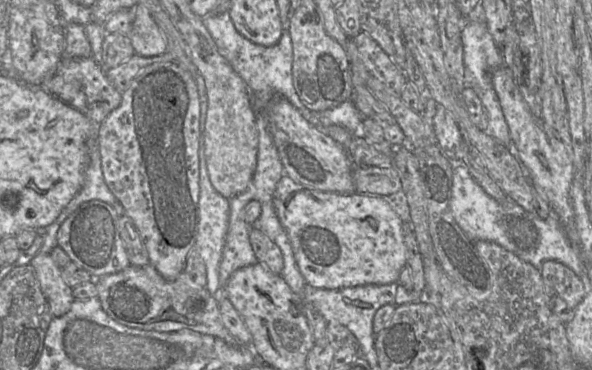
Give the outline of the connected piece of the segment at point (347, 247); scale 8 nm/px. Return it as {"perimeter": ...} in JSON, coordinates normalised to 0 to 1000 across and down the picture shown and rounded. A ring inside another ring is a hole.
{"perimeter":[[[481,470],[466,503],[463,562],[492,651],[502,719],[517,765],[529,778],[571,784],[672,762],[688,714],[679,600],[649,535],[541,516],[517,505]]]}

